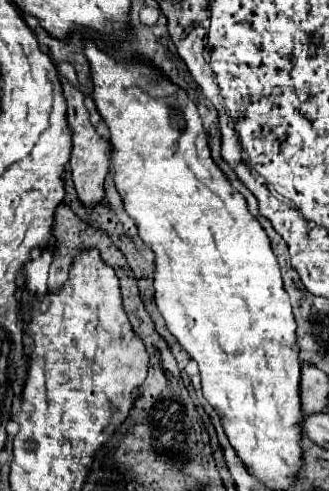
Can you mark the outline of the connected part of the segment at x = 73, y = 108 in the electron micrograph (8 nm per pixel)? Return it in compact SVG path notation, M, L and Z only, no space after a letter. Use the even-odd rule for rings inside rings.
M61 79L63 83L63 95L67 99L67 121L71 125L71 131L73 131L73 153L71 153L71 161L69 161L69 167L71 167L71 175L73 175L73 183L75 183L75 191L79 195L79 201L85 205L85 207L97 207L99 203L103 203L105 199L105 177L109 173L109 165L111 165L111 155L109 155L109 143L97 135L97 131L93 129L91 121L89 121L89 111L83 103L85 95L71 87L65 79Z

